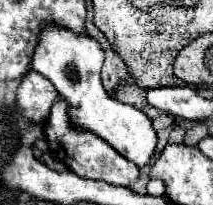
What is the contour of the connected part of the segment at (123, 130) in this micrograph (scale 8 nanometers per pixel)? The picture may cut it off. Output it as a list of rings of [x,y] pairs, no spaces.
[[[51,22],[43,24],[39,30],[31,68],[49,78],[61,96],[69,98],[71,120],[77,128],[97,132],[97,136],[107,140],[121,156],[135,162],[137,166],[147,166],[151,162],[151,156],[155,154],[157,134],[151,126],[151,120],[141,110],[107,96],[101,84],[103,60],[103,48],[95,38],[91,38],[89,34],[77,34],[61,24]]]

